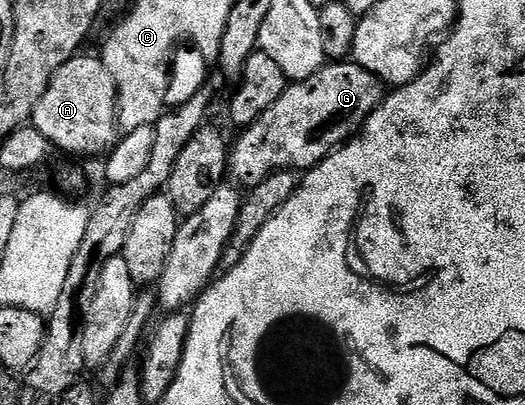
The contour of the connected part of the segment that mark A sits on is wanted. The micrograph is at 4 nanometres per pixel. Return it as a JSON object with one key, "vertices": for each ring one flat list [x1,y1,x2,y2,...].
{"vertices":[[77,54,59,68,38,106,34,106,34,114,30,121,31,127,36,128,46,137,53,149,64,152,74,152,78,156,96,156,107,153,116,147,122,136,120,118,118,115,118,97,116,94,116,83,112,75,106,70,103,59,92,56]]}

